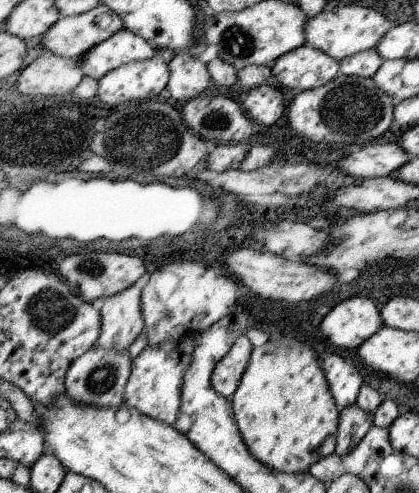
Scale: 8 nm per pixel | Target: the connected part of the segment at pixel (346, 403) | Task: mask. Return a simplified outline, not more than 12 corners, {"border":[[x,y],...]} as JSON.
{"border":[[341,355],[323,359],[339,411],[355,405],[363,381]]}

